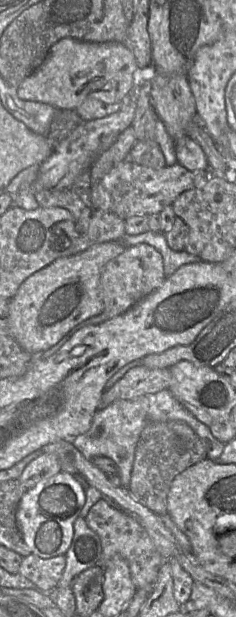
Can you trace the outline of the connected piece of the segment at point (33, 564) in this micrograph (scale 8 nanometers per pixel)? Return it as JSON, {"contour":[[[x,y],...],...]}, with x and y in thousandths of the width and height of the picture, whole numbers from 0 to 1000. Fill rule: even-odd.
{"contour":[[[131,896],[97,903],[81,930],[140,943],[174,959],[208,961],[246,951],[275,917],[275,900],[178,906]]]}

